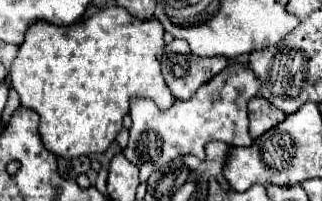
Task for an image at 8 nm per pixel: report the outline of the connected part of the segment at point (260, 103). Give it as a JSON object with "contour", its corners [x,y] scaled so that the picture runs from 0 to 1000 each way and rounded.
{"contour":[[[789,483],[770,512],[770,582],[776,582],[776,672],[795,692],[851,622],[876,612],[888,592],[888,562],[839,522],[820,483]]]}

